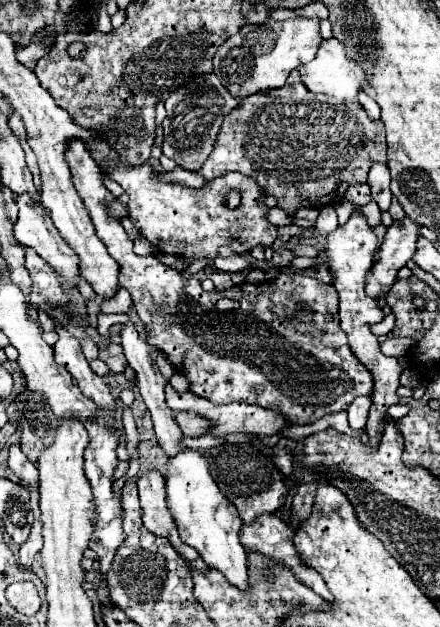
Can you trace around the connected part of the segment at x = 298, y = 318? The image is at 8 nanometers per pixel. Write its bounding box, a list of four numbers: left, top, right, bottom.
[66,140,374,426]

